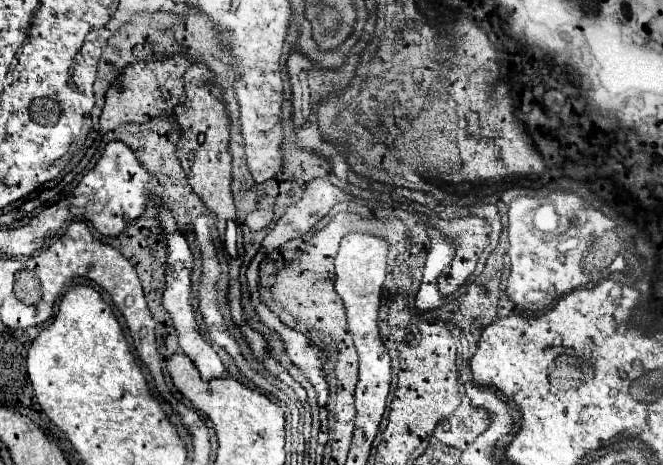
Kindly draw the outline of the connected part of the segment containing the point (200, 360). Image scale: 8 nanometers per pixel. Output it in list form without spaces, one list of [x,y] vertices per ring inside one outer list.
[[[165,228],[165,238],[175,244],[175,282],[171,284],[171,280],[167,276],[167,290],[163,294],[163,304],[169,310],[169,314],[173,318],[173,326],[179,334],[179,348],[197,364],[203,380],[205,378],[221,378],[221,376],[225,376],[225,366],[221,362],[221,358],[217,356],[217,352],[213,350],[213,346],[201,336],[197,320],[195,320],[195,310],[191,306],[191,272],[193,272],[191,248],[189,248],[185,236],[181,236],[181,240],[177,240],[177,236],[173,236],[173,232],[169,232],[169,228]]]

